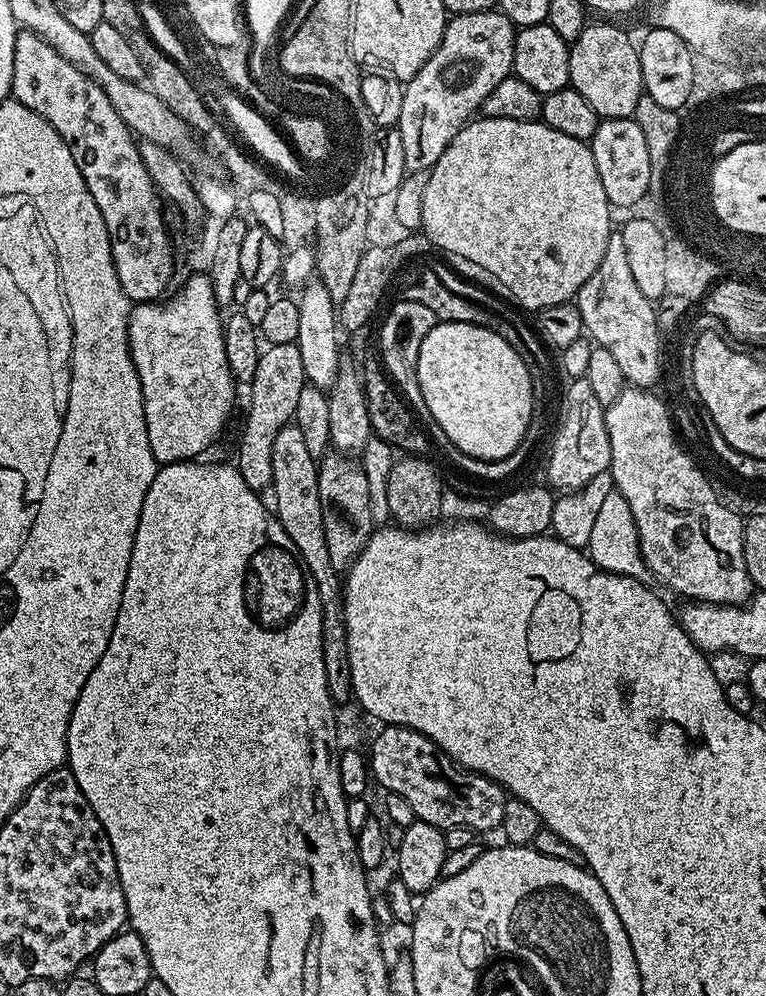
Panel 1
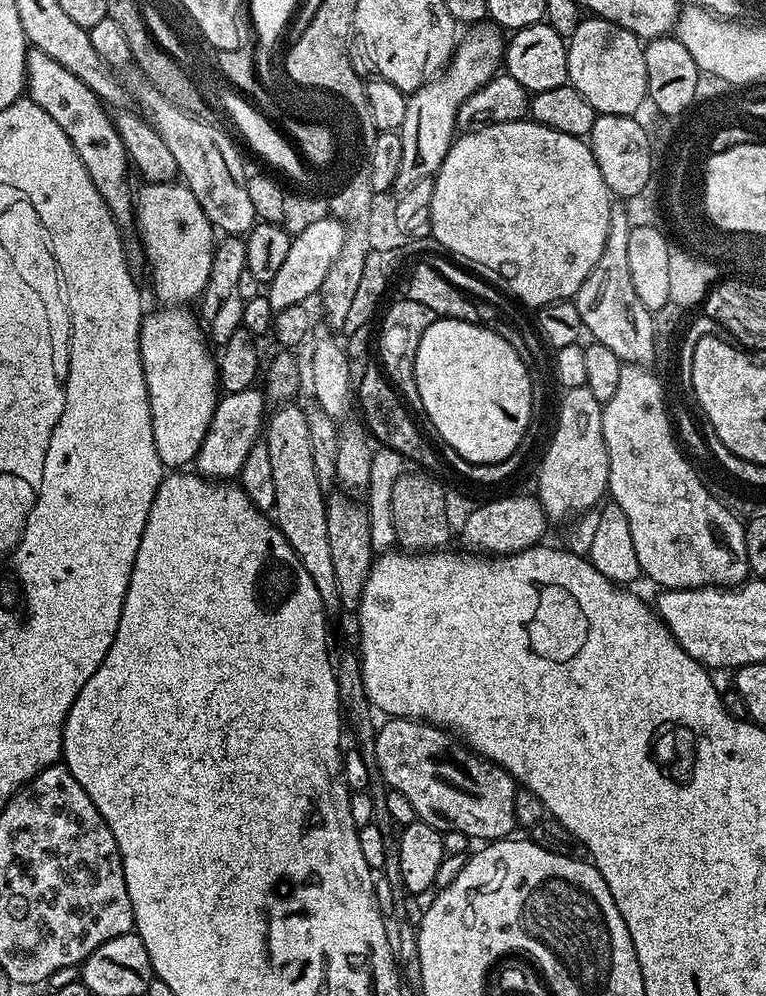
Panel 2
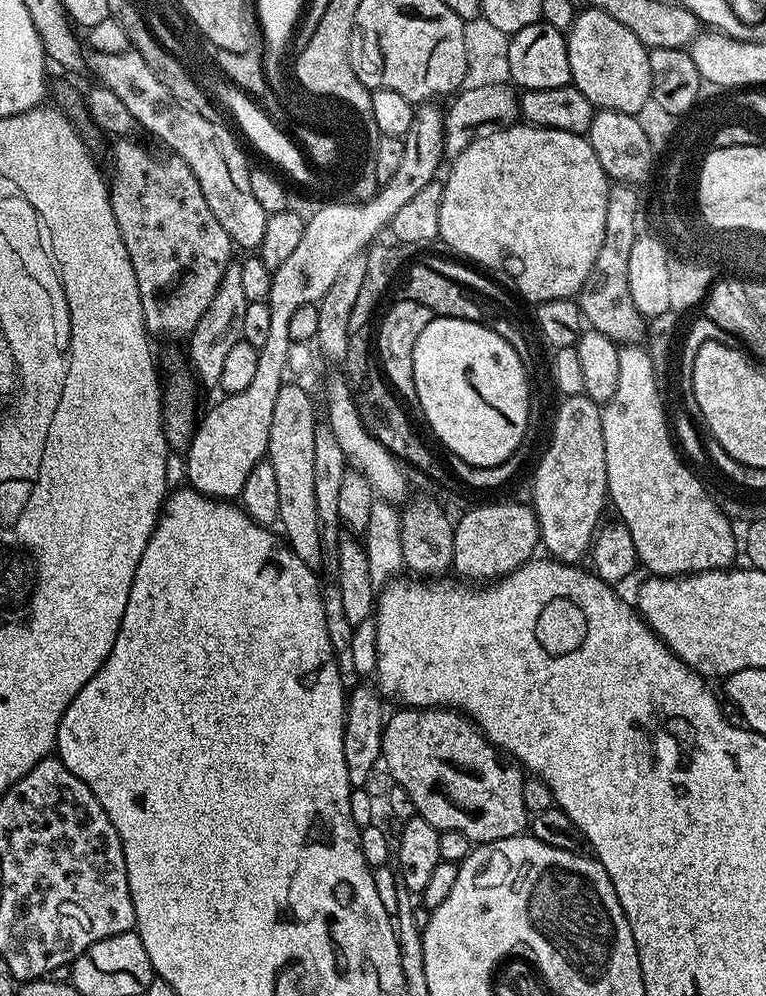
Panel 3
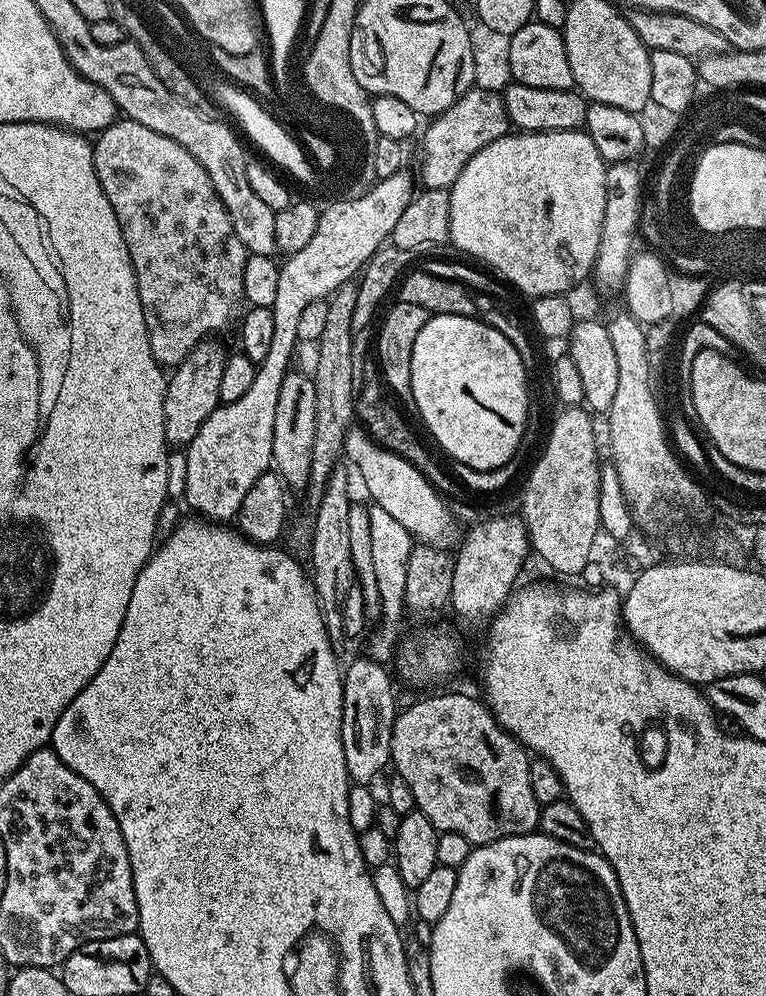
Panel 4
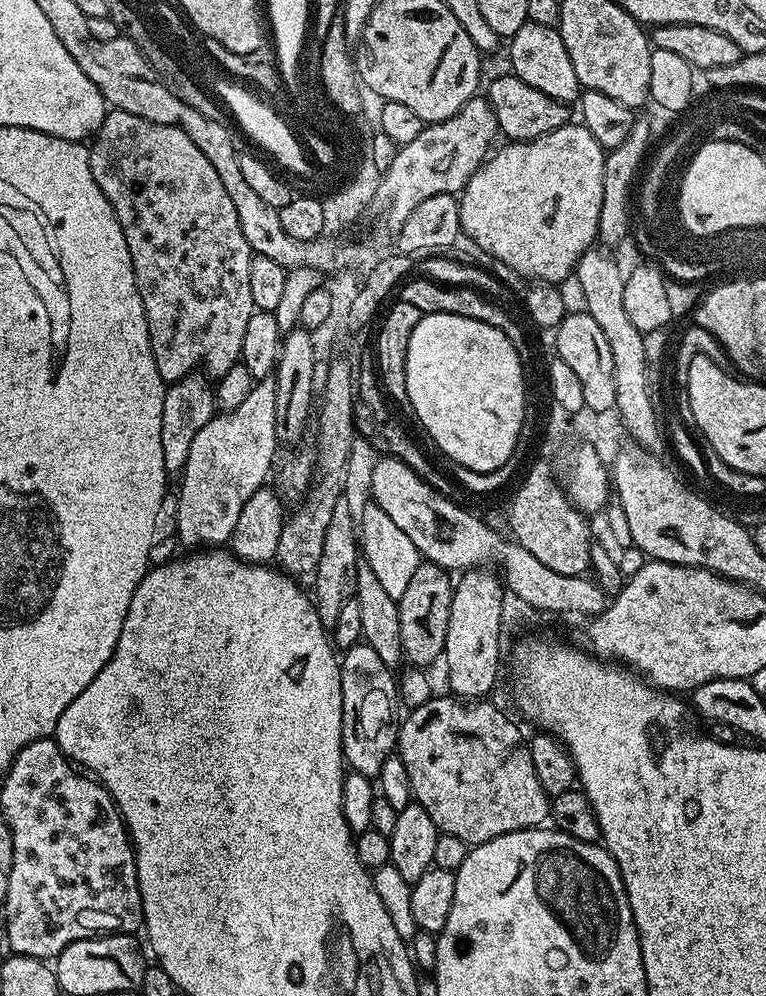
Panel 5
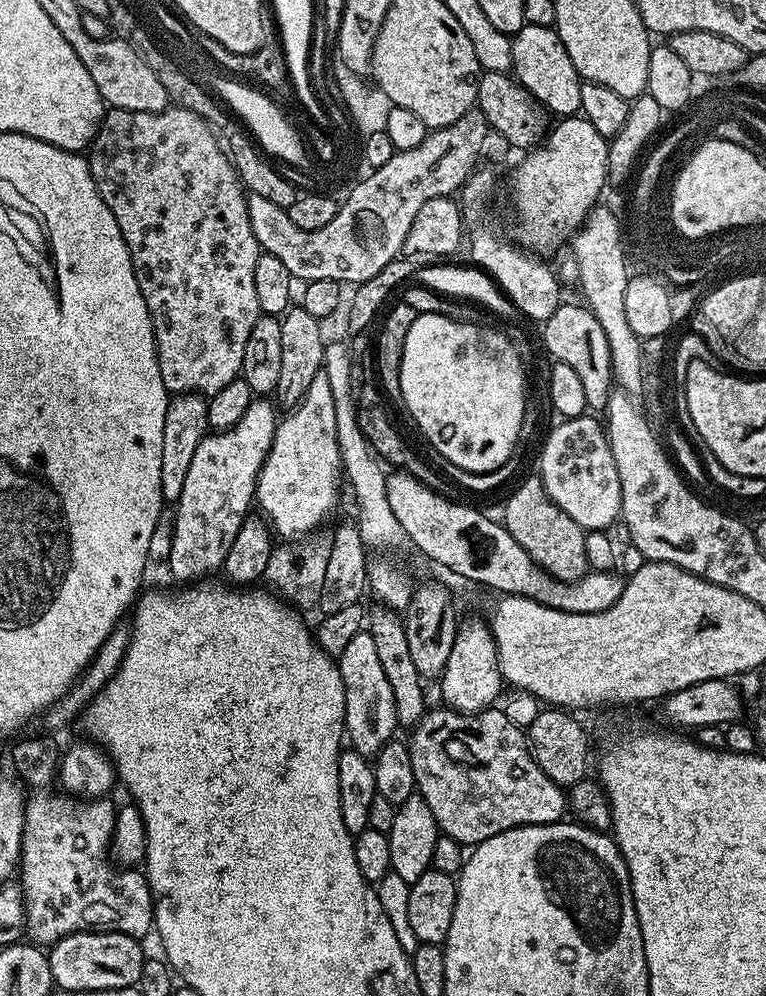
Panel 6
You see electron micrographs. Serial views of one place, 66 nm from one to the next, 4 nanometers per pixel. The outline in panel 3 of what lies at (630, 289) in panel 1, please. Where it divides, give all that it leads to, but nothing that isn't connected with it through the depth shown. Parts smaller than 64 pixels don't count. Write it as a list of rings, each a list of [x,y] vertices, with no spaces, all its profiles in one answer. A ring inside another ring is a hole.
[[[613,183],[606,198],[606,234],[602,238],[602,250],[594,258],[594,266],[578,293],[578,303],[584,312],[587,327],[593,332],[606,334],[617,345],[640,344],[646,336],[646,317],[634,306],[630,298],[630,282],[626,279],[626,265],[630,262],[630,250],[638,235],[636,219],[640,216],[640,196],[631,184]]]

